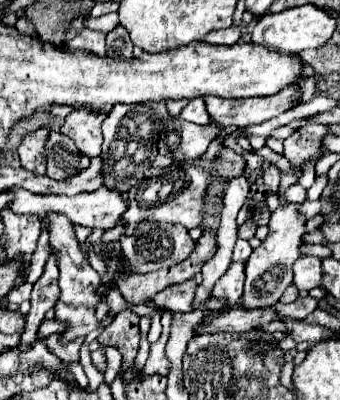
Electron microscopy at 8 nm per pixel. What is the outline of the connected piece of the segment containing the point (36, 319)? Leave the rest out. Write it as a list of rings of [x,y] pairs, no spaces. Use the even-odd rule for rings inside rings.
[[[50,256],[48,262],[46,262],[46,268],[44,268],[44,274],[34,284],[32,298],[30,298],[32,308],[30,308],[30,312],[26,316],[26,330],[22,334],[18,350],[32,348],[32,344],[36,342],[36,328],[38,328],[38,324],[42,324],[44,314],[50,308],[54,308],[54,304],[58,300],[58,294],[60,294],[58,276],[60,276],[60,272],[56,268],[56,256]]]

